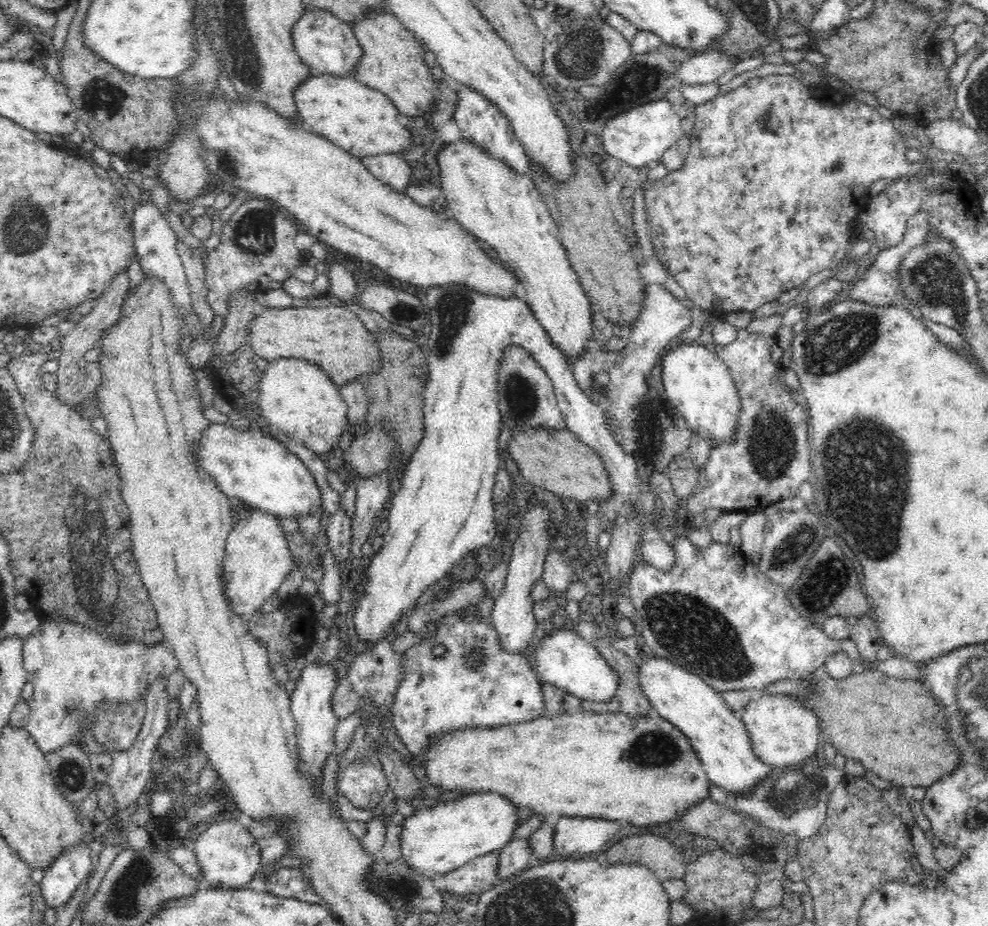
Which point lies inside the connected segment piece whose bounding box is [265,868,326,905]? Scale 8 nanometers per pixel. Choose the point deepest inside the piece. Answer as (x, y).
(285, 882)

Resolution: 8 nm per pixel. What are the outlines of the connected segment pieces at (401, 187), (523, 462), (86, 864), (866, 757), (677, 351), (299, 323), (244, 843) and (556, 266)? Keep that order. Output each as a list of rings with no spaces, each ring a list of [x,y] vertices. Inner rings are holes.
[[[377,154],[361,158],[361,163],[378,179],[399,193],[405,192],[412,168],[400,154]]]
[[[536,427],[511,433],[507,452],[512,455],[522,476],[534,486],[575,500],[585,509],[591,508],[595,501],[612,499],[610,479],[602,459],[573,432]]]
[[[78,844],[72,850],[62,852],[50,866],[44,870],[40,883],[41,893],[50,907],[64,904],[80,883],[88,880],[93,868],[88,844]]]
[[[861,669],[846,678],[816,679],[812,674],[808,680],[807,697],[802,699],[797,696],[795,699],[800,699],[819,718],[820,740],[832,744],[848,760],[858,760],[866,770],[872,770],[880,779],[907,790],[915,787],[926,789],[958,768],[961,752],[946,736],[944,726],[947,725],[947,716],[943,706],[920,680],[898,680],[888,678],[882,672]]]
[[[695,342],[668,349],[662,361],[662,383],[668,402],[682,414],[692,432],[706,441],[730,442],[734,438],[740,397],[729,369],[714,350]]]
[[[264,307],[254,316],[247,339],[256,355],[268,361],[281,358],[307,360],[324,370],[332,383],[339,387],[356,381],[361,375],[382,370],[378,341],[374,341],[372,332],[364,327],[348,307]]]
[[[231,819],[209,824],[210,827],[191,845],[202,869],[201,878],[210,888],[248,888],[254,875],[260,871],[262,854],[258,850],[257,841],[248,830],[247,823],[240,824],[238,820]]]
[[[464,137],[453,143],[444,143],[436,158],[440,169],[441,189],[446,196],[447,214],[466,228],[470,235],[494,248],[501,260],[514,268],[526,290],[527,303],[532,313],[554,345],[564,353],[569,364],[573,365],[579,354],[593,345],[592,302],[580,284],[577,272],[560,242],[555,220],[551,217],[548,205],[542,200],[532,177],[513,171],[504,161]]]

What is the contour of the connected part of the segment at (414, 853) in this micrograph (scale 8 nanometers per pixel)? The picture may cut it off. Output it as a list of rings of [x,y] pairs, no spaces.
[[[473,793],[455,801],[442,802],[434,808],[417,810],[402,824],[399,836],[401,858],[414,870],[430,870],[434,875],[445,875],[474,858],[506,848],[520,826],[517,813],[518,807],[496,793]]]

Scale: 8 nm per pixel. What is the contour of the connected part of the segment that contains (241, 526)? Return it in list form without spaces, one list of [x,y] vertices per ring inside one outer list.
[[[245,508],[239,512],[227,538],[222,574],[224,593],[234,612],[246,619],[279,590],[297,565],[278,520],[276,515]]]

